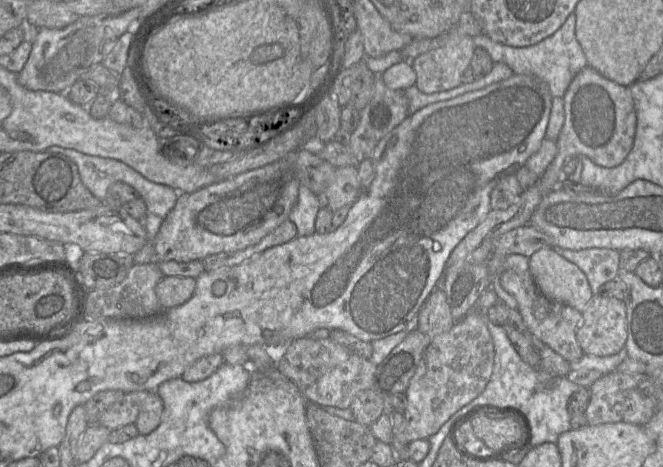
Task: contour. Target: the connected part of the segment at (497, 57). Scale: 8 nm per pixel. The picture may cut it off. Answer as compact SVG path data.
M571 13L551 36L527 47L512 47L495 42L482 34L473 38L476 47L485 49L494 63L505 63L514 74L533 76L548 87L552 97L563 98L573 78L588 66L586 56L575 35L576 15Z

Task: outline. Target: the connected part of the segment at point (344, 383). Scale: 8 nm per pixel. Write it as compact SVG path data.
M302 337L292 341L278 362L277 369L290 381L292 381L308 402L314 402L320 406L333 406L340 409L350 407L352 399L359 392L372 387L376 365L369 359L360 357L344 346L325 339L312 339Z

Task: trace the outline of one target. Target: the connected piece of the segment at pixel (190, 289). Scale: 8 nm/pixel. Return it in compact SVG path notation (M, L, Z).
M164 276L156 285L156 294L164 309L180 306L194 294L196 280L192 277Z

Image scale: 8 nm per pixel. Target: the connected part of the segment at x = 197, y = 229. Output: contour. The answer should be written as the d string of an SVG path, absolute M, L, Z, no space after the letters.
M295 152L264 167L217 181L192 193L179 192L174 208L163 219L154 244L154 262L190 262L244 250L288 220L297 202L300 182L294 171Z

